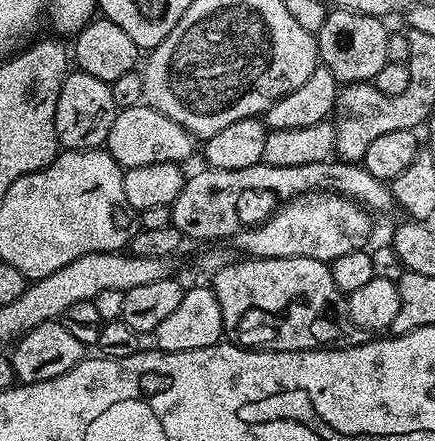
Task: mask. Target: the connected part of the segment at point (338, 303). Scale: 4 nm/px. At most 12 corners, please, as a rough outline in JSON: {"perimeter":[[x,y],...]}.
{"perimeter":[[251,256],[210,279],[254,350],[369,341],[329,263]]}

